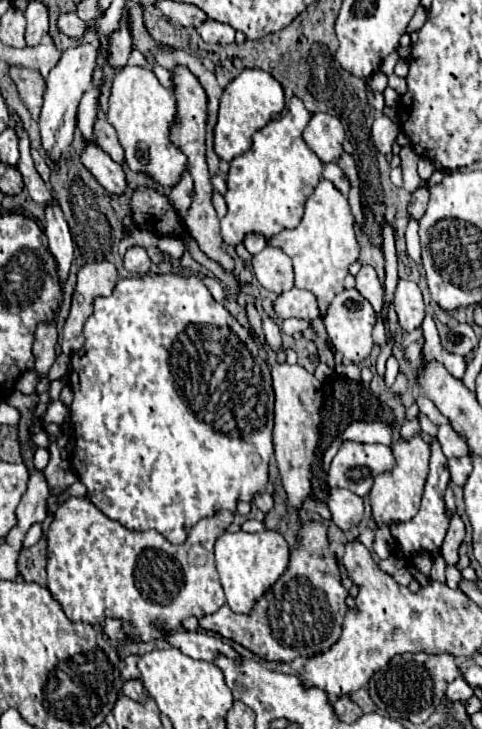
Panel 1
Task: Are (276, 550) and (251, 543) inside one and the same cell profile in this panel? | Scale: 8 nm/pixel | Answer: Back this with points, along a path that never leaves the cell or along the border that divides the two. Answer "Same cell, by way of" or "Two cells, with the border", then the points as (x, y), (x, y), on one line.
Same cell, by way of (272, 546), (261, 548)

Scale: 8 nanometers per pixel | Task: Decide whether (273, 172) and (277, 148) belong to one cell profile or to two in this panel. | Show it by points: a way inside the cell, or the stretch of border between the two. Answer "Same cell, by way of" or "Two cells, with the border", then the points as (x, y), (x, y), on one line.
Same cell, by way of (283, 163)

